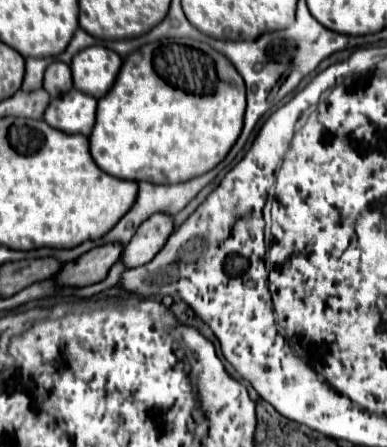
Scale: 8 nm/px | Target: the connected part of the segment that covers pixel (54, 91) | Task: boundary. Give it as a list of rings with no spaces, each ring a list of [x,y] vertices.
[[[53,62],[47,66],[45,70],[45,82],[43,88],[51,94],[51,96],[61,96],[67,90],[73,88],[71,82],[71,68],[65,62]]]

